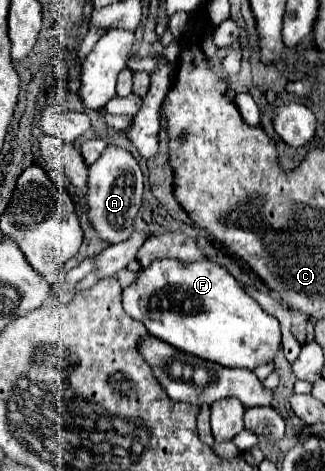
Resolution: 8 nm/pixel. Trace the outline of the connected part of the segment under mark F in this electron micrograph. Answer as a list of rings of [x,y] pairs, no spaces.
[[[160,259],[142,269],[138,279],[122,291],[124,311],[144,323],[150,335],[172,347],[220,363],[222,367],[246,367],[270,363],[280,347],[280,323],[268,315],[236,279],[212,261],[180,263]]]

